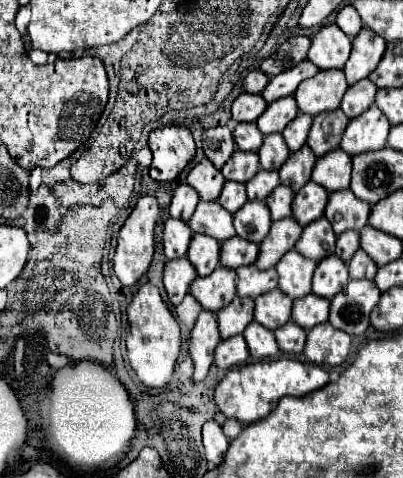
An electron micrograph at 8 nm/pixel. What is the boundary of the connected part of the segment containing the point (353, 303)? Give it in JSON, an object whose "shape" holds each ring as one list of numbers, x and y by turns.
{"shape":[[351,279,349,285,331,299,329,323,347,331,349,335,361,335,369,327,369,313,377,305,381,291,373,281]]}

